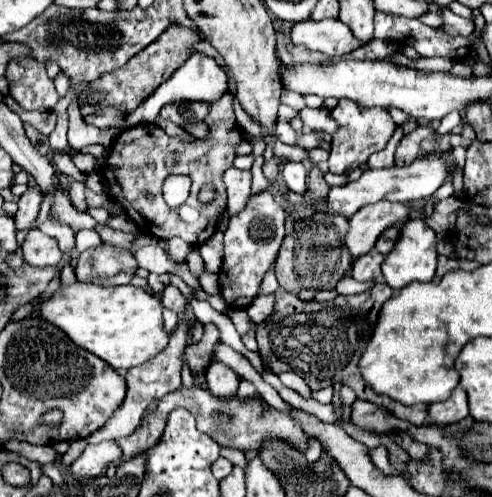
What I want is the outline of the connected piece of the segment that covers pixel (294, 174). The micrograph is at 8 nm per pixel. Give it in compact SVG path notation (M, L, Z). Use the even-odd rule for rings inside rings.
M286 160L282 164L282 178L290 192L296 192L296 194L306 192L306 168L300 162Z

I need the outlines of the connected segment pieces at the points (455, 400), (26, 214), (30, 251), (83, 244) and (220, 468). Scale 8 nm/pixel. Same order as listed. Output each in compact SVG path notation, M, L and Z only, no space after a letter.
M456 388L448 400L430 404L428 416L436 426L446 426L446 424L466 418L468 416L468 394L462 388Z
M34 184L20 196L20 200L18 200L18 212L16 212L16 216L14 216L18 230L24 230L24 228L32 226L32 222L34 222L36 216L38 216L42 198L44 198L42 192L40 192L38 186L34 186Z
M30 230L24 244L22 244L24 260L32 266L58 266L62 260L62 252L50 236L42 234L40 230Z
M84 230L84 232L76 234L76 250L78 252L84 252L88 248L96 248L96 244L100 244L100 242L102 240L100 240L98 232L94 232L94 230Z
M220 456L220 458L212 464L212 472L214 472L214 476L216 476L218 480L222 480L222 478L226 478L226 476L232 472L232 462Z

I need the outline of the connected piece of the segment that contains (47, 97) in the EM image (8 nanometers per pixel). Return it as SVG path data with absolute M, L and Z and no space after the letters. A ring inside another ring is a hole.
M12 58L6 70L6 78L10 80L10 94L24 110L52 110L58 92L54 82L46 74L44 64L36 64L36 60L28 58Z

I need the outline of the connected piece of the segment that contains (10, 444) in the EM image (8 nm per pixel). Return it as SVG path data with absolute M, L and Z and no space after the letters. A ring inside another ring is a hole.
M8 440L4 444L6 450L10 452L16 452L28 460L34 460L38 464L48 464L48 462L54 462L56 460L56 452L52 446L32 446L32 444L24 444L24 442L16 442L16 440Z

